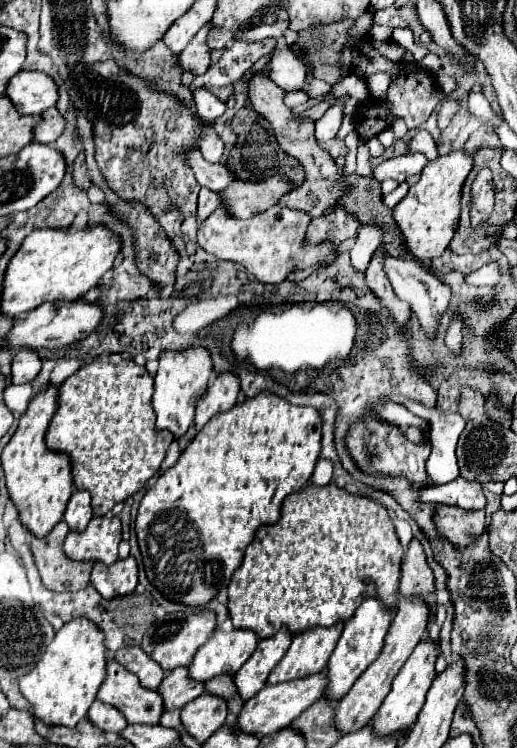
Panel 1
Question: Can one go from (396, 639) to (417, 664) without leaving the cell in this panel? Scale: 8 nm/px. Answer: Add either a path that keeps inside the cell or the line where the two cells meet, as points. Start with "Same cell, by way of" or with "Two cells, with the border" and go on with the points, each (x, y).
Two cells, with the border (370, 725), (383, 700), (391, 691), (395, 676), (405, 665), (416, 645), (426, 638)

